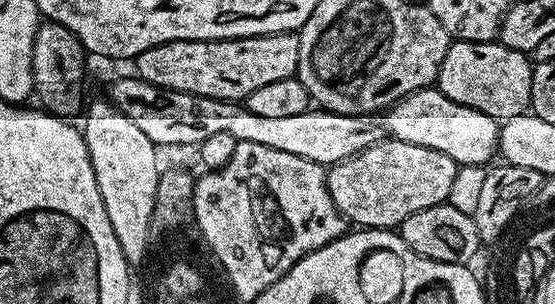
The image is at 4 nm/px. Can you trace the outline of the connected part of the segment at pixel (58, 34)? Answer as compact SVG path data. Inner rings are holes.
M43 19L39 23L32 46L32 78L37 99L42 99L41 107L51 116L74 118L72 116L78 111L83 111L78 95L82 92L82 79L86 76L86 59L88 53L72 30L54 20Z

